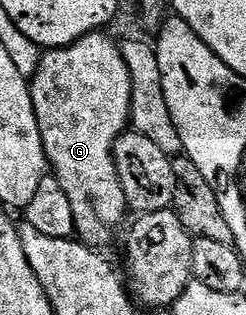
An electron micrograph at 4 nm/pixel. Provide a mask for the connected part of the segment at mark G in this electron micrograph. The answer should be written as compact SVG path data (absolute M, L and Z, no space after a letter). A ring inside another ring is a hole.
M94 32L85 34L82 38L77 38L69 46L58 46L49 48L44 51L45 54L41 58L41 63L37 66L37 71L34 72L33 78L31 74L31 93L33 96L33 107L35 108L35 116L39 124L39 132L41 133L41 143L45 149L45 156L50 167L57 169L55 173L56 182L61 185L63 193L66 194L67 200L70 201L71 212L74 214L74 231L76 237L86 244L97 244L100 238L105 238L109 234L109 229L112 226L117 226L121 222L121 217L127 214L125 197L123 196L123 188L121 181L118 180L117 169L113 164L113 141L120 134L126 133L127 125L130 123L129 104L130 98L133 95L133 85L129 76L129 69L121 56L118 43L112 42L105 35L105 32Z

